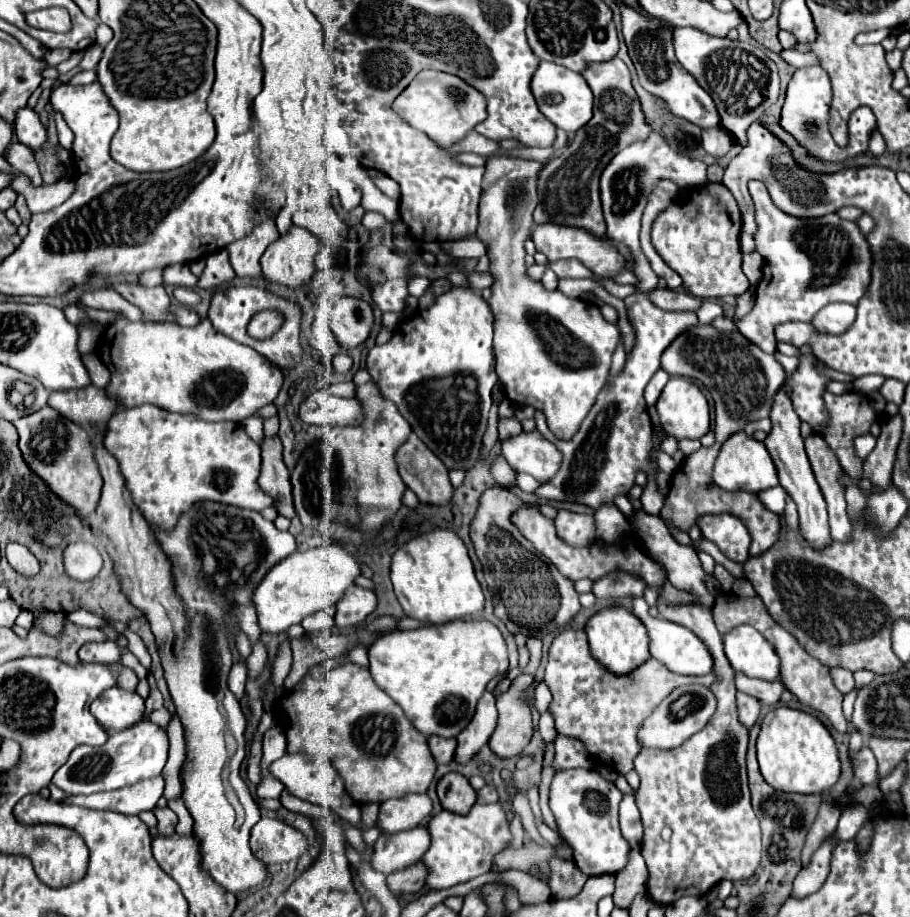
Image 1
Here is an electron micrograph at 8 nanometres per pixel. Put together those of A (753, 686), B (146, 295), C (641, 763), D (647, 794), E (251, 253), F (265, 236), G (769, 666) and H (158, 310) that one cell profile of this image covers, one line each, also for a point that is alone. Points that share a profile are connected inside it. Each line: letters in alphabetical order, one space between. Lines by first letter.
A
B H
C D
E F
G

